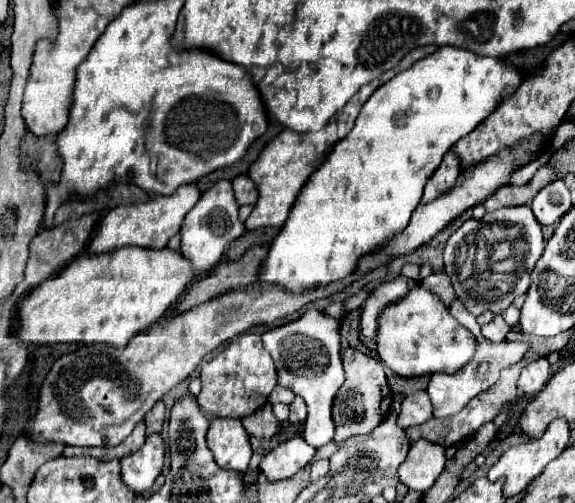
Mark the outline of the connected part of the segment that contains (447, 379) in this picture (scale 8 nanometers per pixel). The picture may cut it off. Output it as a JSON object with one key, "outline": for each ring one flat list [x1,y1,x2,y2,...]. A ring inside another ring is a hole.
{"outline":[[454,300,454,304,450,306,450,314,452,314,468,332,474,334,474,338,478,340,478,348,476,348,474,356,468,360,468,364,464,364,458,372,454,372,454,374,432,374,426,392,428,392,430,402,432,402,432,406,434,406,434,416,436,416,436,418,446,418,446,416,458,414,474,396,486,392,488,388,492,388,492,386,496,384,496,380,498,380,498,376,500,376,500,370,510,364,508,360,518,360,518,358,522,358,522,350,520,350,522,342,508,342,508,340,504,340,504,342,500,342,500,344,494,344,494,342,486,340,486,338,480,334,480,326,478,326,476,318,474,318,470,312,466,312,466,308,462,306,460,300]]}

